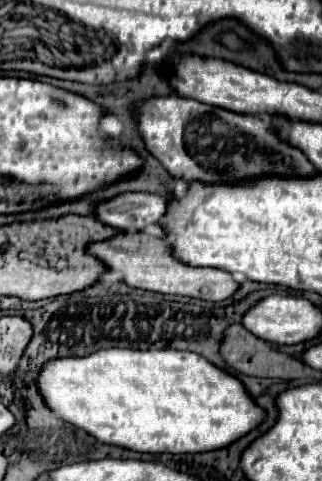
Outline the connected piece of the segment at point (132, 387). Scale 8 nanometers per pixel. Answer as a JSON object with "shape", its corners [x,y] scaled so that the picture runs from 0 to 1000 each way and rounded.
{"shape":[[[320,726],[245,746],[165,746],[127,767],[115,805],[134,817],[140,838],[208,879],[264,892],[314,921],[370,925],[432,942],[556,946],[674,938],[798,892],[829,863],[823,850],[786,834],[748,788],[593,730]]]}

